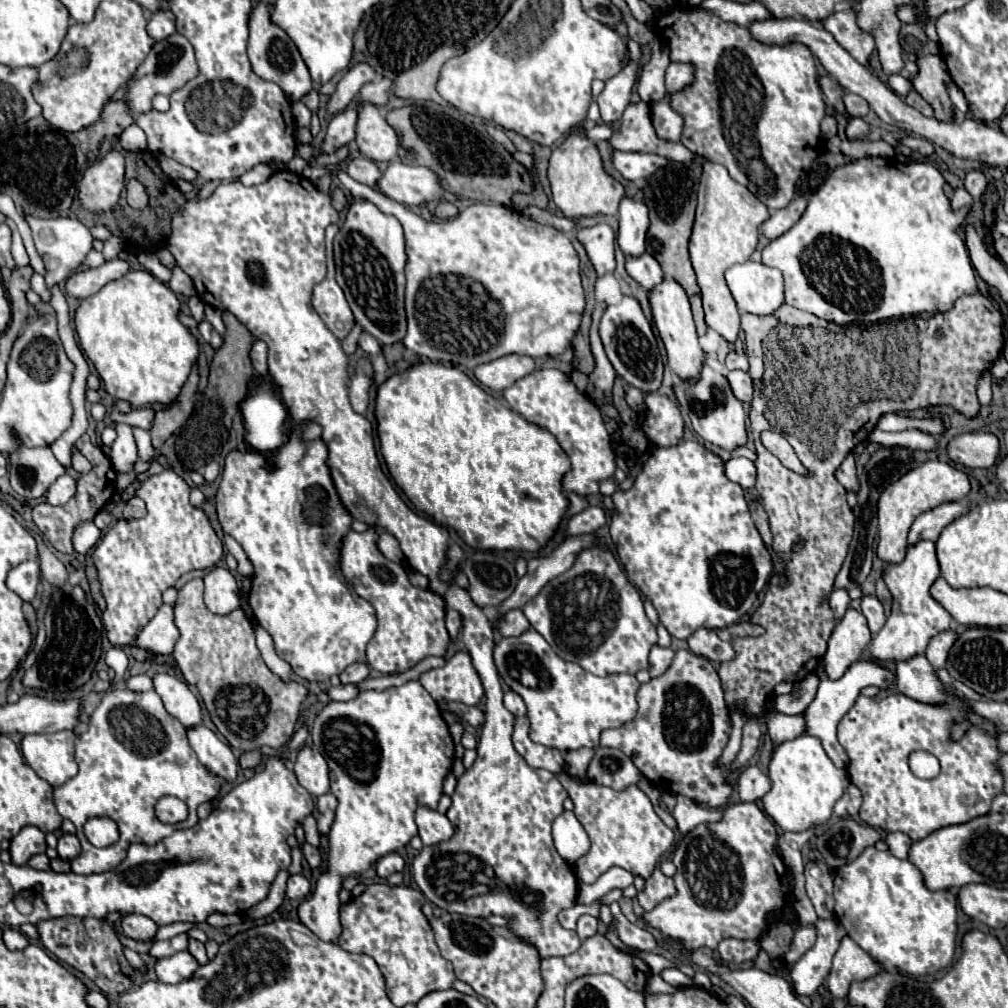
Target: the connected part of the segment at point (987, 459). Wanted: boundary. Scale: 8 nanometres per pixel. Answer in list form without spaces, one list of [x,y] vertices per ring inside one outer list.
[[[965,433],[949,443],[949,457],[965,467],[989,469],[999,461],[999,441],[991,433]]]

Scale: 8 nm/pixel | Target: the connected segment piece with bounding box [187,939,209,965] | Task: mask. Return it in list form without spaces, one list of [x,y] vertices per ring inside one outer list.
[[[189,939],[189,949],[187,949],[187,951],[197,959],[199,965],[208,963],[209,959],[207,955],[205,955],[205,945],[203,945],[201,941],[197,941],[197,939]]]

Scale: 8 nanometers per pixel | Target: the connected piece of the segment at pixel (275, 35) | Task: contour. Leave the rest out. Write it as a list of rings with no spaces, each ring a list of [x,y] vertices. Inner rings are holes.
[[[257,3],[249,15],[249,41],[247,41],[247,55],[251,61],[253,71],[267,79],[277,83],[291,101],[301,99],[303,95],[309,93],[309,89],[313,87],[311,83],[311,75],[309,69],[299,53],[299,49],[295,47],[295,43],[289,39],[289,35],[271,21],[271,13],[273,13],[273,5],[271,3]]]

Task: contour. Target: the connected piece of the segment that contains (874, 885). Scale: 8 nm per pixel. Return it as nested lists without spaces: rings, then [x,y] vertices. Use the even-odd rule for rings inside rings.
[[[867,847],[853,863],[835,869],[833,883],[839,923],[883,969],[935,975],[951,963],[957,935],[957,897],[951,891],[929,891],[921,871],[911,861]]]

